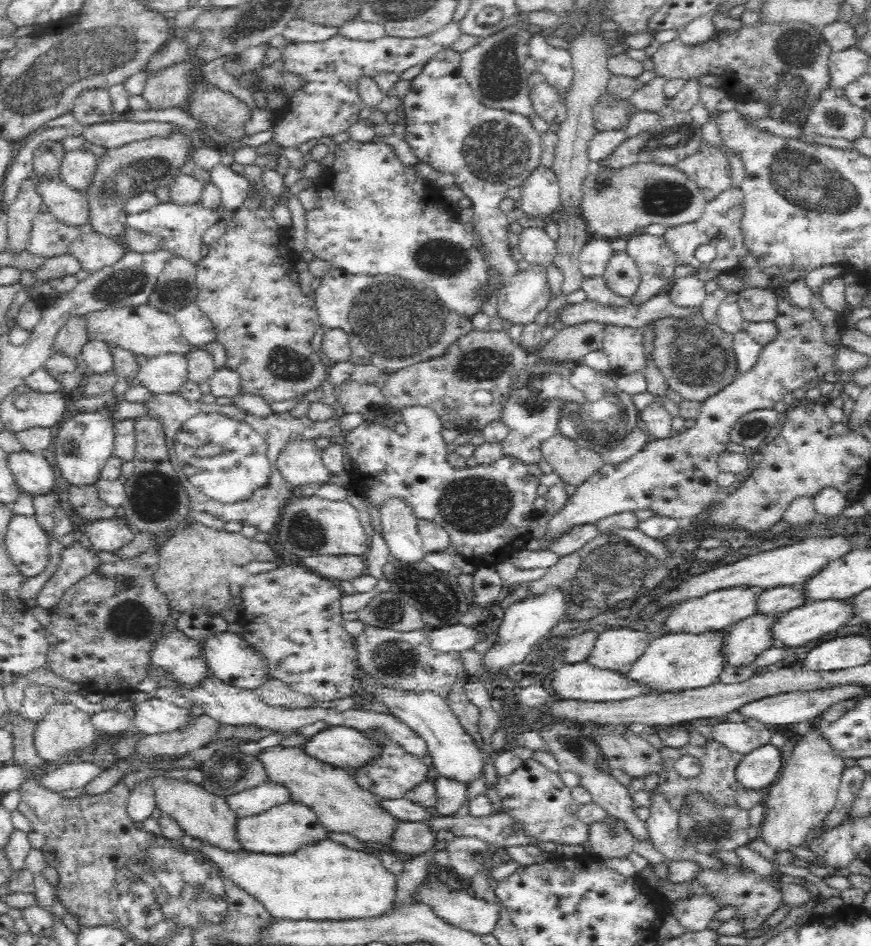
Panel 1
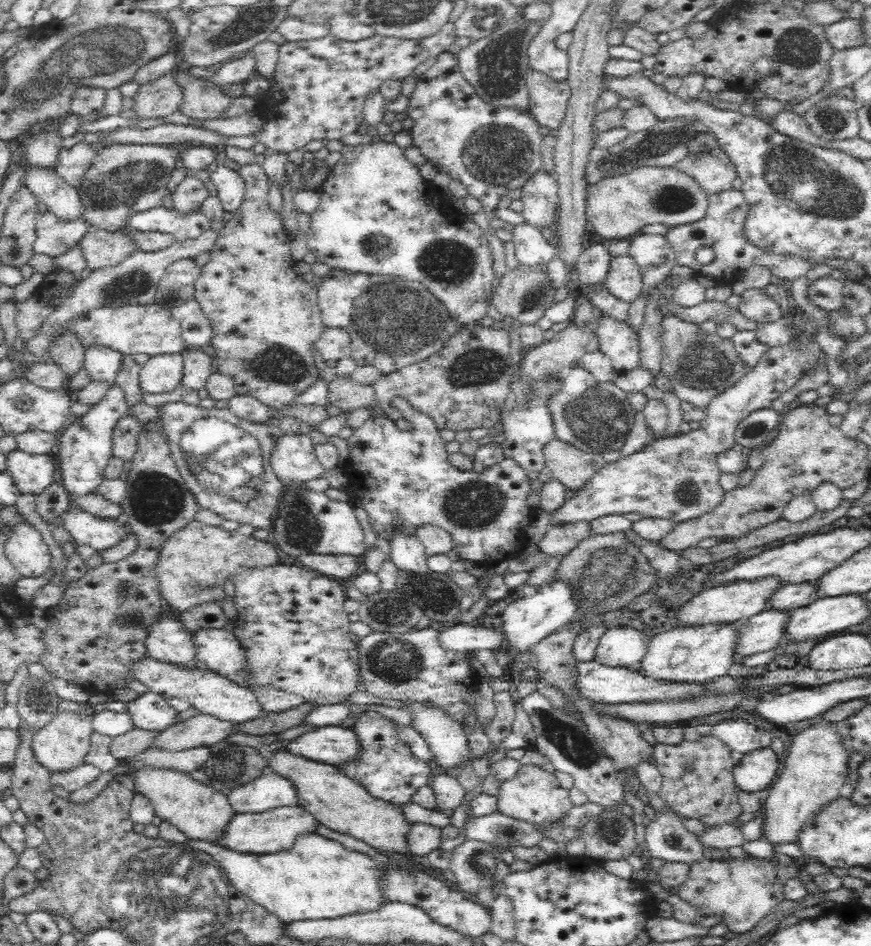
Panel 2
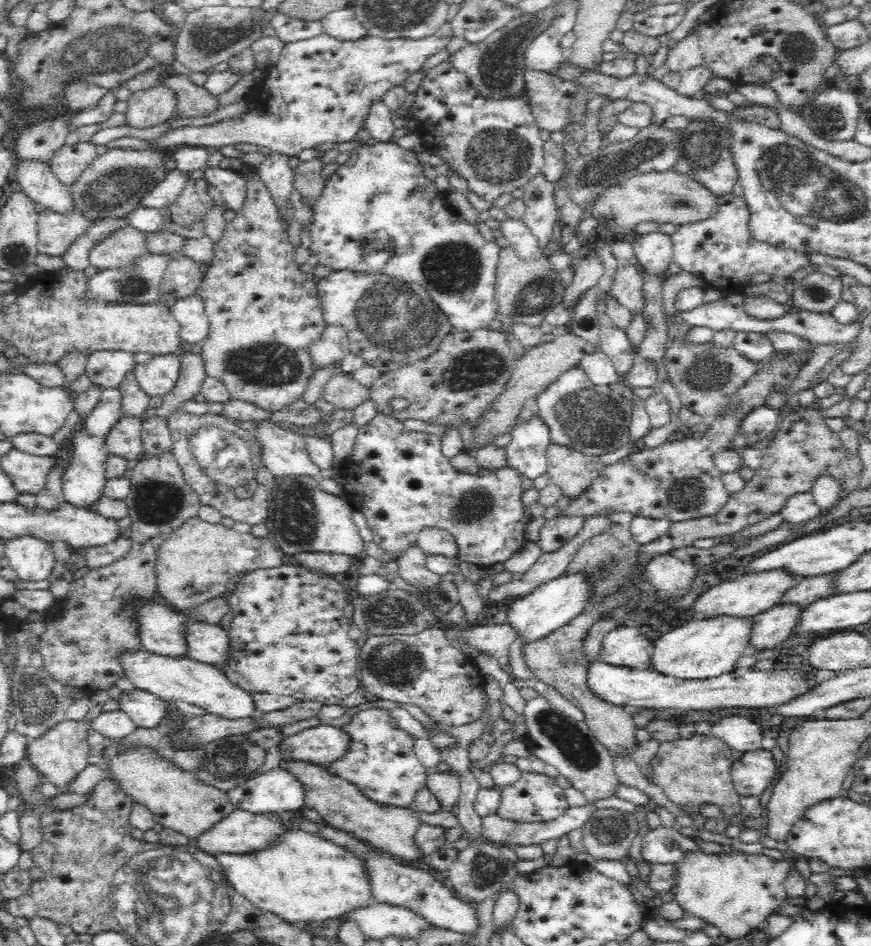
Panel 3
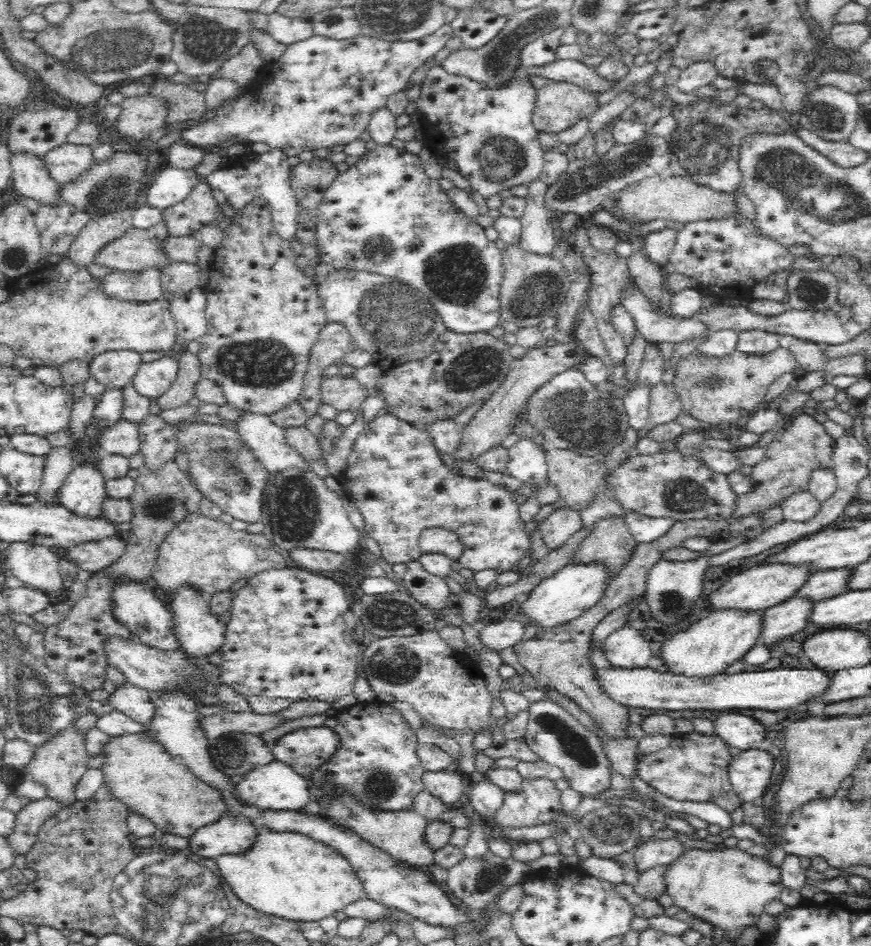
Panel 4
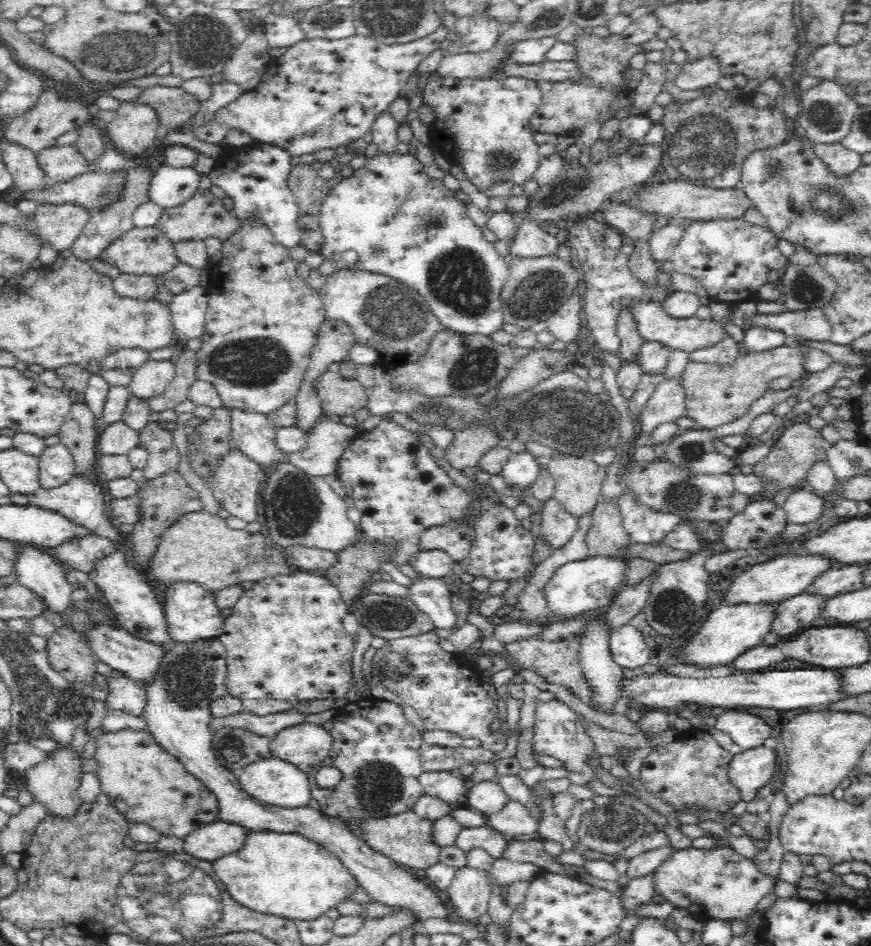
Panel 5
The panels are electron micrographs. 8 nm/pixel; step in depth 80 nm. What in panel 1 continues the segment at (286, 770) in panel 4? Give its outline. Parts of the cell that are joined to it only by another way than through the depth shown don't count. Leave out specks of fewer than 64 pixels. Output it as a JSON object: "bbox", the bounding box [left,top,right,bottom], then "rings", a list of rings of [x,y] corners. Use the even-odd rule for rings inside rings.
{"bbox":[226,779,292,818],"rings":[[[268,779],[266,782],[258,784],[256,788],[232,794],[226,800],[230,809],[242,818],[259,815],[274,806],[292,802],[290,792],[284,786],[271,783]]]}

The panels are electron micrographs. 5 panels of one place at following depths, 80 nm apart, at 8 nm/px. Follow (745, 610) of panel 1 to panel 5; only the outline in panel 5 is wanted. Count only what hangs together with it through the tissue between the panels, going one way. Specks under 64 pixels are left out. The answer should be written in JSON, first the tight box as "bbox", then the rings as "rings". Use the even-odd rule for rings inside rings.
{"bbox":[724,553,831,606],"rings":[[[782,553],[776,555],[772,560],[763,563],[755,562],[755,565],[740,573],[738,578],[734,580],[734,584],[730,586],[724,602],[726,602],[726,605],[746,603],[750,606],[781,603],[787,598],[806,593],[813,580],[816,580],[818,575],[824,574],[831,567],[829,560],[826,560],[826,558],[817,558],[817,556],[810,555],[804,557],[786,556]]]}

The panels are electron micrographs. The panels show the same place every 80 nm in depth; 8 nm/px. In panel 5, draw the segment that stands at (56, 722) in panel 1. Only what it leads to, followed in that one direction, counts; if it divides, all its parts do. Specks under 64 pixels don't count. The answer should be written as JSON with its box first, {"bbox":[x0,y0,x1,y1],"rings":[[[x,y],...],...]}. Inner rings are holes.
{"bbox":[25,746,84,818],"rings":[[[72,746],[46,754],[46,760],[25,772],[26,790],[32,794],[35,802],[46,805],[48,815],[69,818],[83,804],[77,794],[84,774],[82,773],[82,756],[73,751]]]}

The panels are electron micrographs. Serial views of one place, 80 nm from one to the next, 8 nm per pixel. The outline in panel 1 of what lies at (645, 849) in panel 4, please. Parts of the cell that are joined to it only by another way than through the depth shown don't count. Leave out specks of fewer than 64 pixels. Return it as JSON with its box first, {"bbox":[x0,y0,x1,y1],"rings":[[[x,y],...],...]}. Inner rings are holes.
{"bbox":[645,788,728,870],"rings":[[[660,788],[655,790],[653,795],[648,794],[652,801],[649,807],[651,813],[645,821],[649,834],[649,842],[653,844],[656,850],[659,850],[668,861],[688,860],[696,863],[700,868],[710,868],[721,870],[728,866],[715,856],[703,855],[694,850],[692,846],[688,847],[677,838],[678,814],[670,802],[664,799],[664,794]]]}

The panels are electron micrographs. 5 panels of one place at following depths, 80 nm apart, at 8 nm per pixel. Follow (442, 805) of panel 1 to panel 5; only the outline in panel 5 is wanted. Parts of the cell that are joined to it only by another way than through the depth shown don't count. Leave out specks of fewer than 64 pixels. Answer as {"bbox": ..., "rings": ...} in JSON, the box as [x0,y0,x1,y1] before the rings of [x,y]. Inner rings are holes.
{"bbox":[419,771,464,805],"rings":[[[455,771],[422,772],[419,784],[423,794],[429,795],[448,805],[457,801],[464,802],[464,778]]]}

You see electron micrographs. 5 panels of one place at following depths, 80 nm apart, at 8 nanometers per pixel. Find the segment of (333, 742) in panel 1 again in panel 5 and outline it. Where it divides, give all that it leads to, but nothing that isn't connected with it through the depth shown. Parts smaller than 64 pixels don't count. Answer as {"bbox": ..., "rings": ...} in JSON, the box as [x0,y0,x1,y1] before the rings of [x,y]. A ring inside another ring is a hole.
{"bbox":[269,722,333,774],"rings":[[[304,722],[280,730],[271,739],[269,748],[273,757],[308,774],[329,756],[332,744],[333,738],[322,726]]]}

